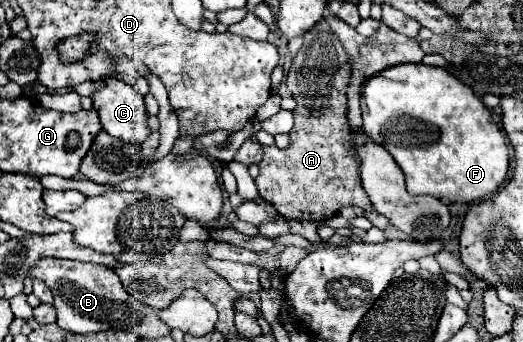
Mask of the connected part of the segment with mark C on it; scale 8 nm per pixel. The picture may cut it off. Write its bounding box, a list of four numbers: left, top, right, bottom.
[92,75,150,145]

